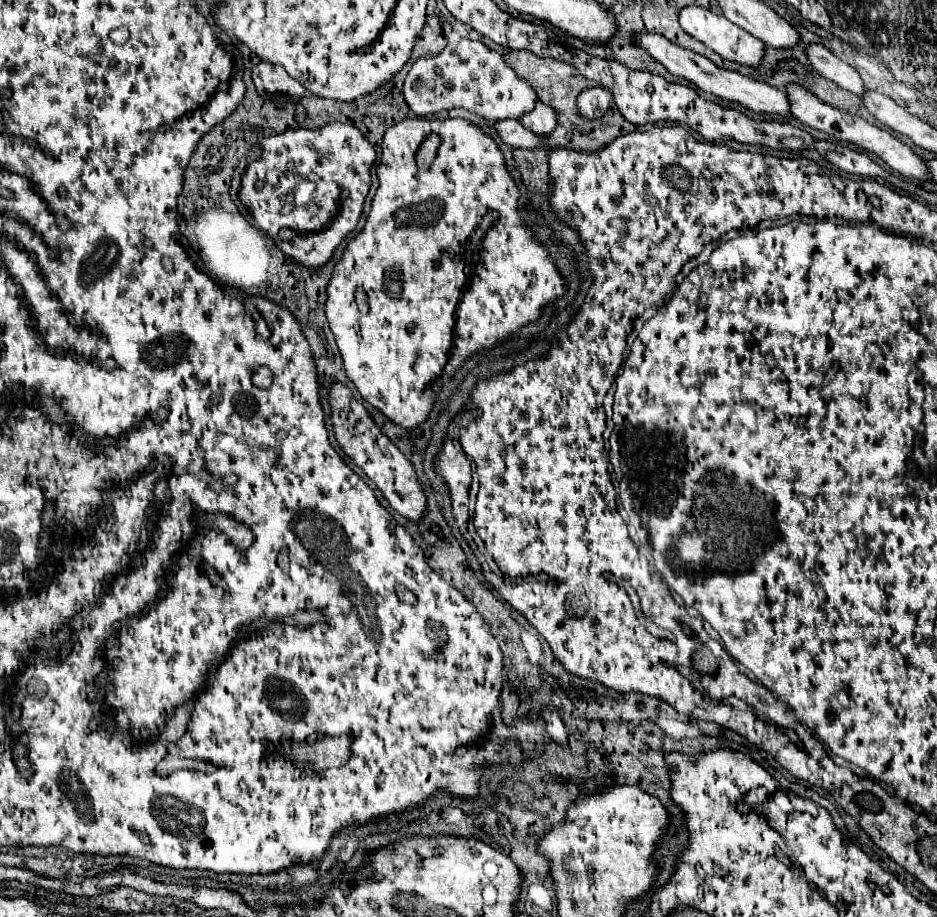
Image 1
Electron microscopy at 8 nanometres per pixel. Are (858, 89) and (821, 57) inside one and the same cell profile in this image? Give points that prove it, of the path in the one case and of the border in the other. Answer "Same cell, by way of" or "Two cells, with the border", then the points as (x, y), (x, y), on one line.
Same cell, by way of (837, 70)

